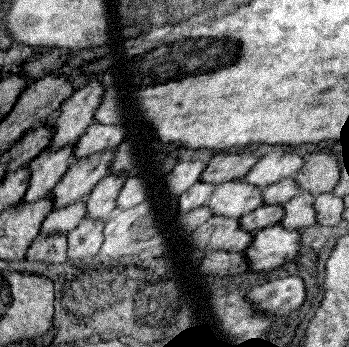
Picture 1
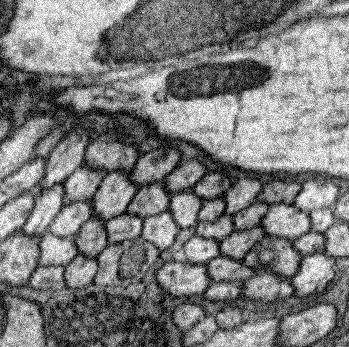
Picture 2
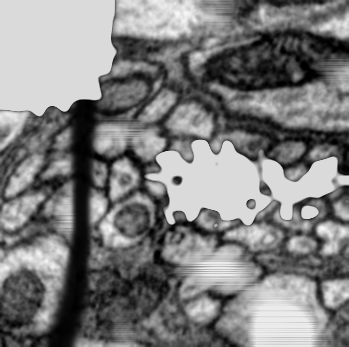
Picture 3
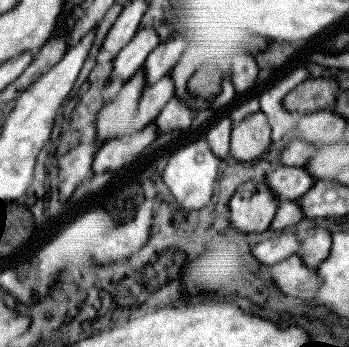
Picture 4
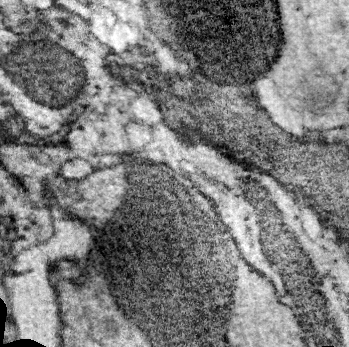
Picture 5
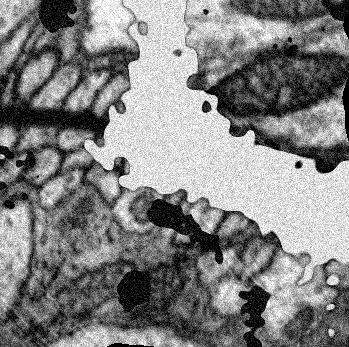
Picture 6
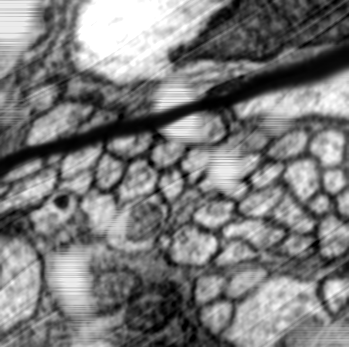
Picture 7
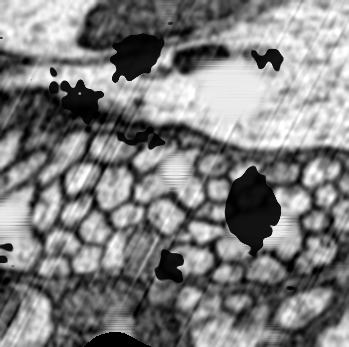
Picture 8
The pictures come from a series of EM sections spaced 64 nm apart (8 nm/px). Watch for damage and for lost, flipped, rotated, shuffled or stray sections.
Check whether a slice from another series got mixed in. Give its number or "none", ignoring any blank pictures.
5

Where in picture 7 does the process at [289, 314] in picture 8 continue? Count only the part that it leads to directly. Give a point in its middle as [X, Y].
[337, 292]

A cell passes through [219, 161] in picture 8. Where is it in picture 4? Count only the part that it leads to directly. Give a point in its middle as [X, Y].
[319, 92]

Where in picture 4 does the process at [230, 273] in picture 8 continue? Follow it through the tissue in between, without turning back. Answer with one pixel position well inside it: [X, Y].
[291, 213]

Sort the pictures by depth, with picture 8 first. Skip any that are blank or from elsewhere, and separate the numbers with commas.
8, 2, 1, 7, 3, 6, 4

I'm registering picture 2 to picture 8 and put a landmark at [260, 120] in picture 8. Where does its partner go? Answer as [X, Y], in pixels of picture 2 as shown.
[253, 145]

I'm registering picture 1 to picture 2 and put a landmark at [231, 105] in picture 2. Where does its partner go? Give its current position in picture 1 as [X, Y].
[174, 89]

